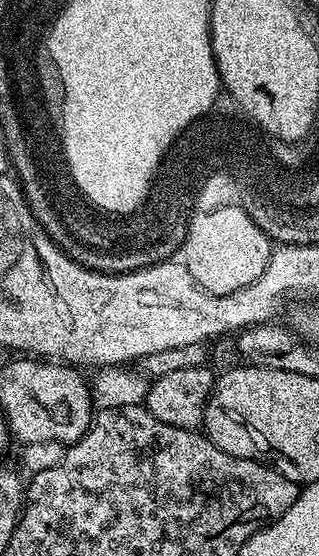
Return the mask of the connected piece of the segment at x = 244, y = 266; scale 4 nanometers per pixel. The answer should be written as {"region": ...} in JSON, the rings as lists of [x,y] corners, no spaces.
{"region":[[[239,205],[216,207],[213,211],[202,212],[201,210],[193,215],[188,229],[188,236],[184,238],[182,262],[199,287],[205,287],[212,295],[225,295],[226,293],[234,293],[238,289],[258,281],[258,277],[262,277],[262,273],[270,261],[273,250],[274,244],[272,240],[253,221],[251,214],[247,210]]]}

